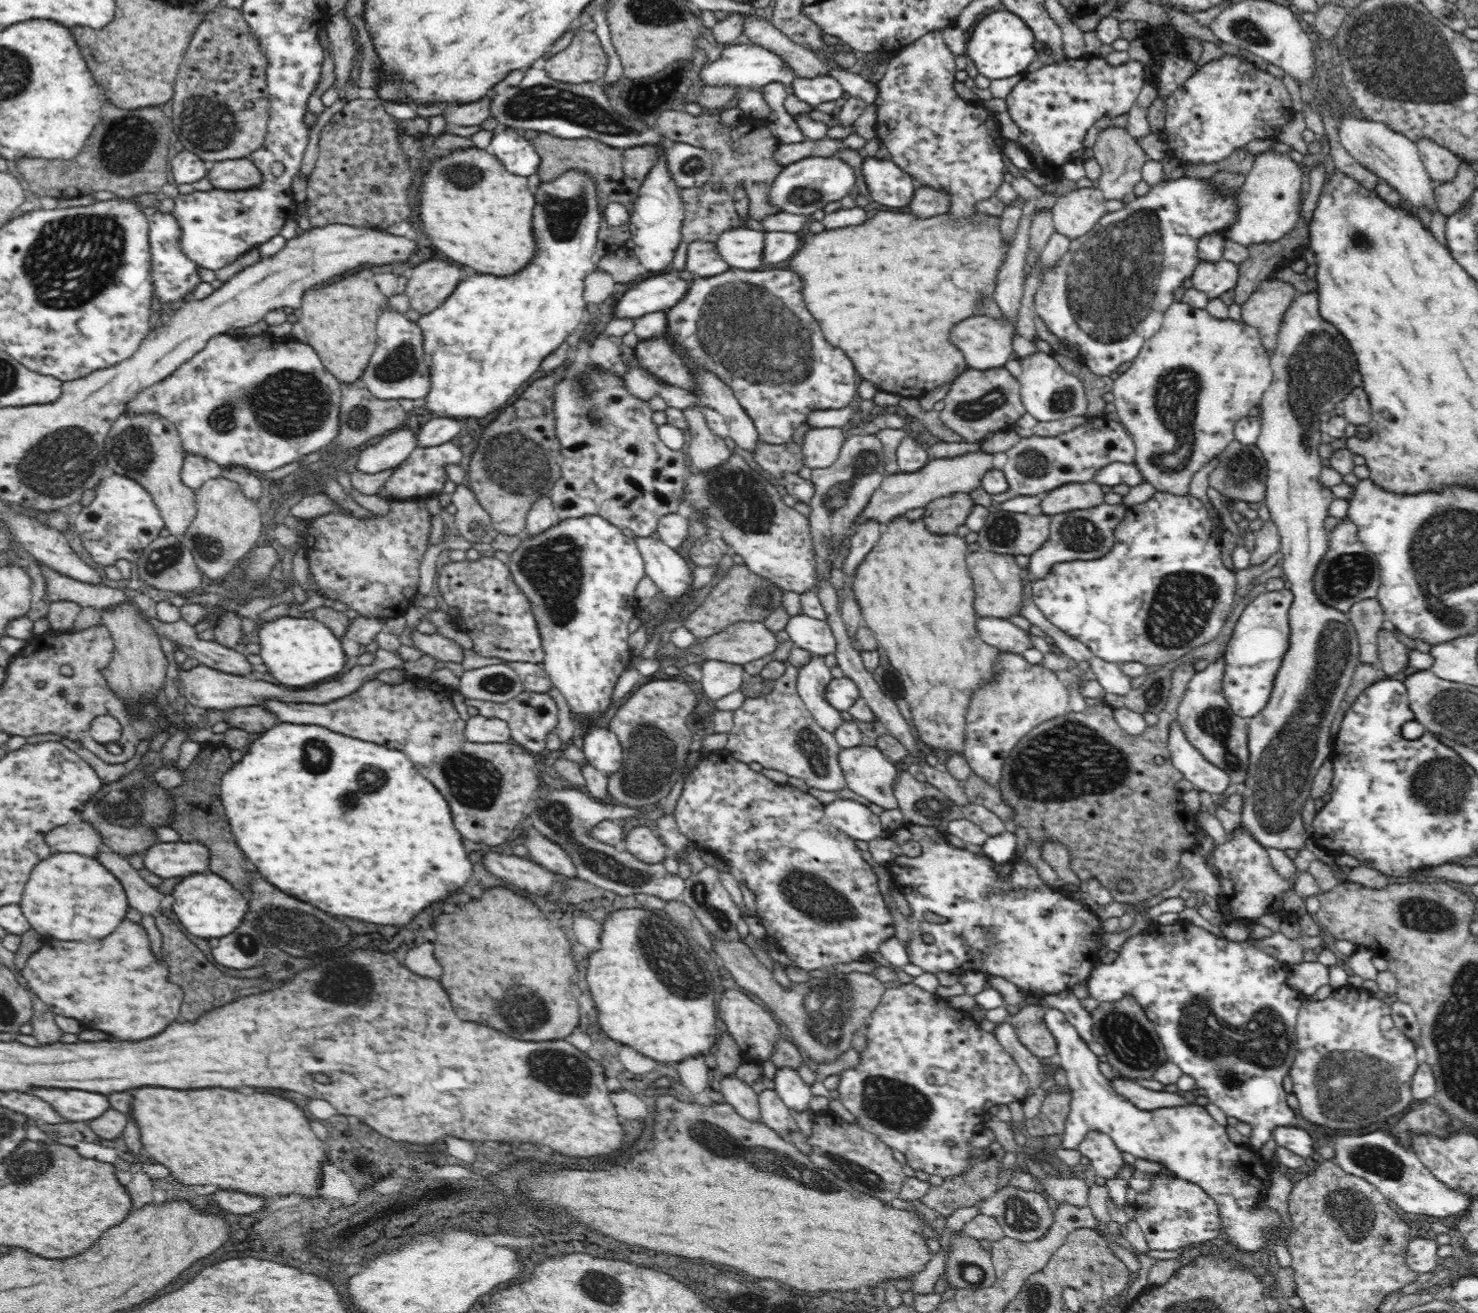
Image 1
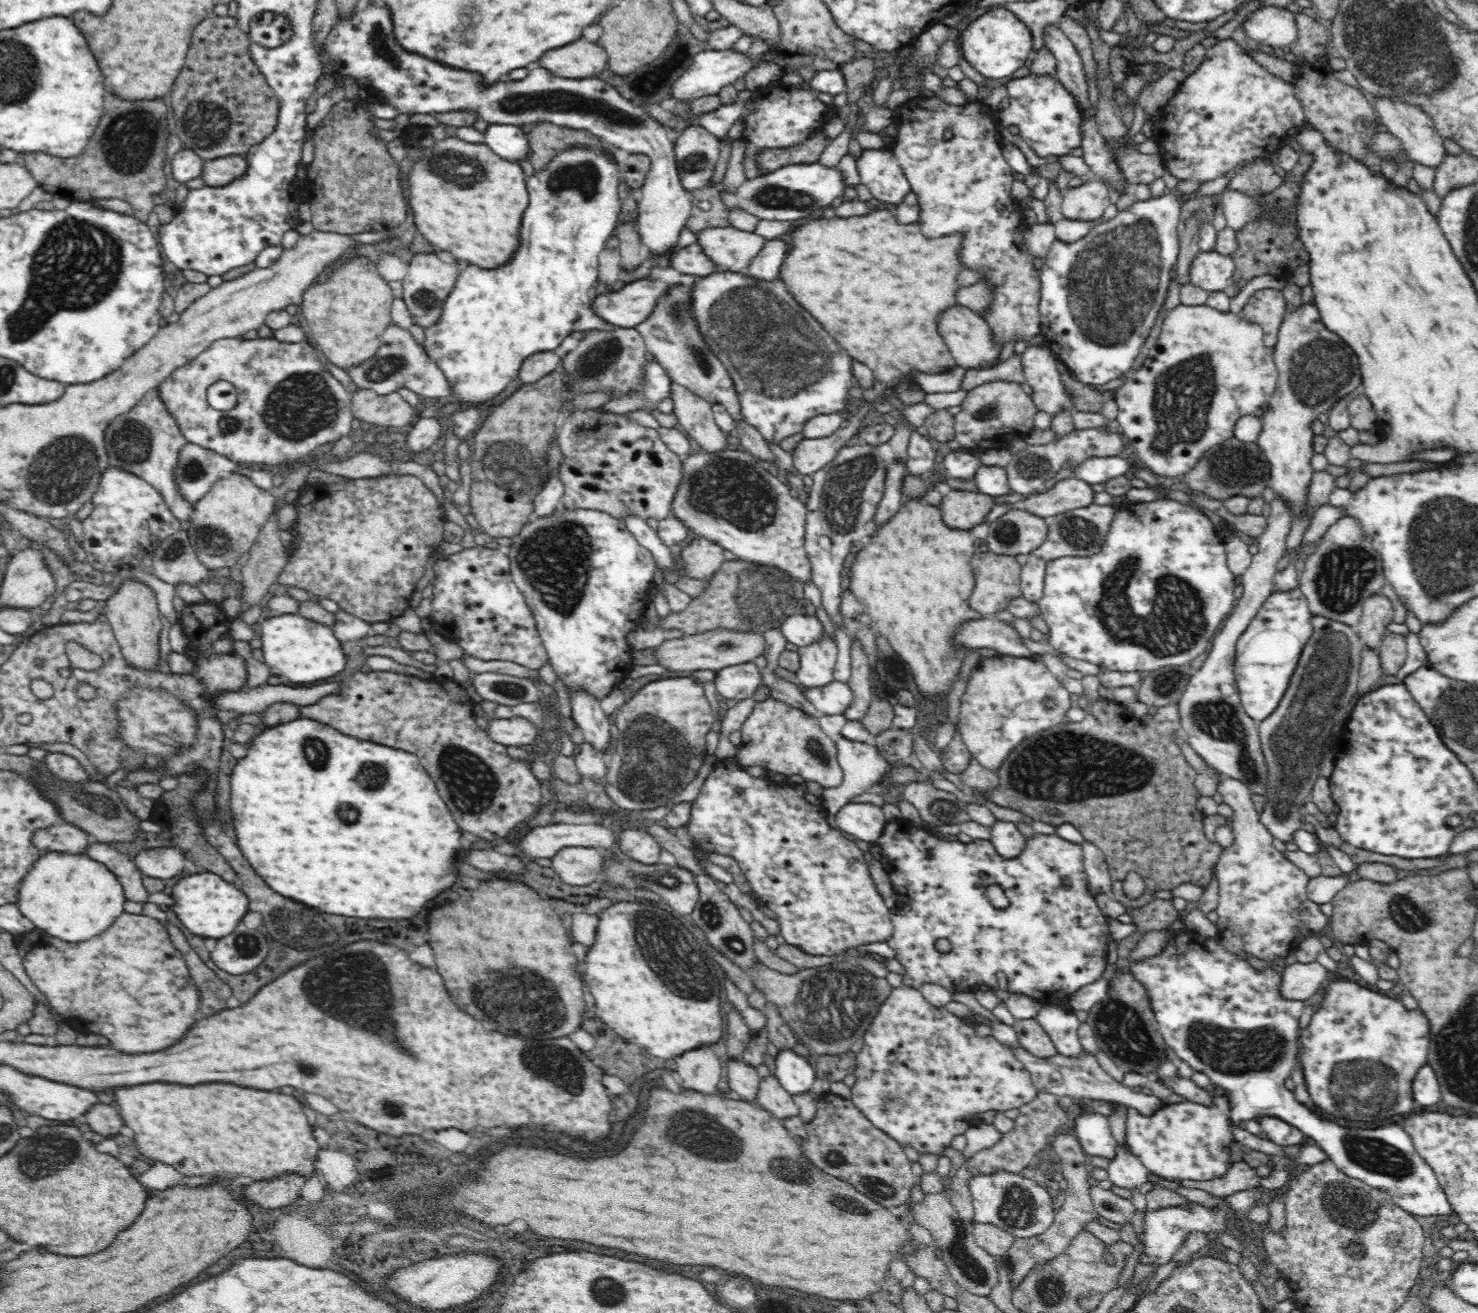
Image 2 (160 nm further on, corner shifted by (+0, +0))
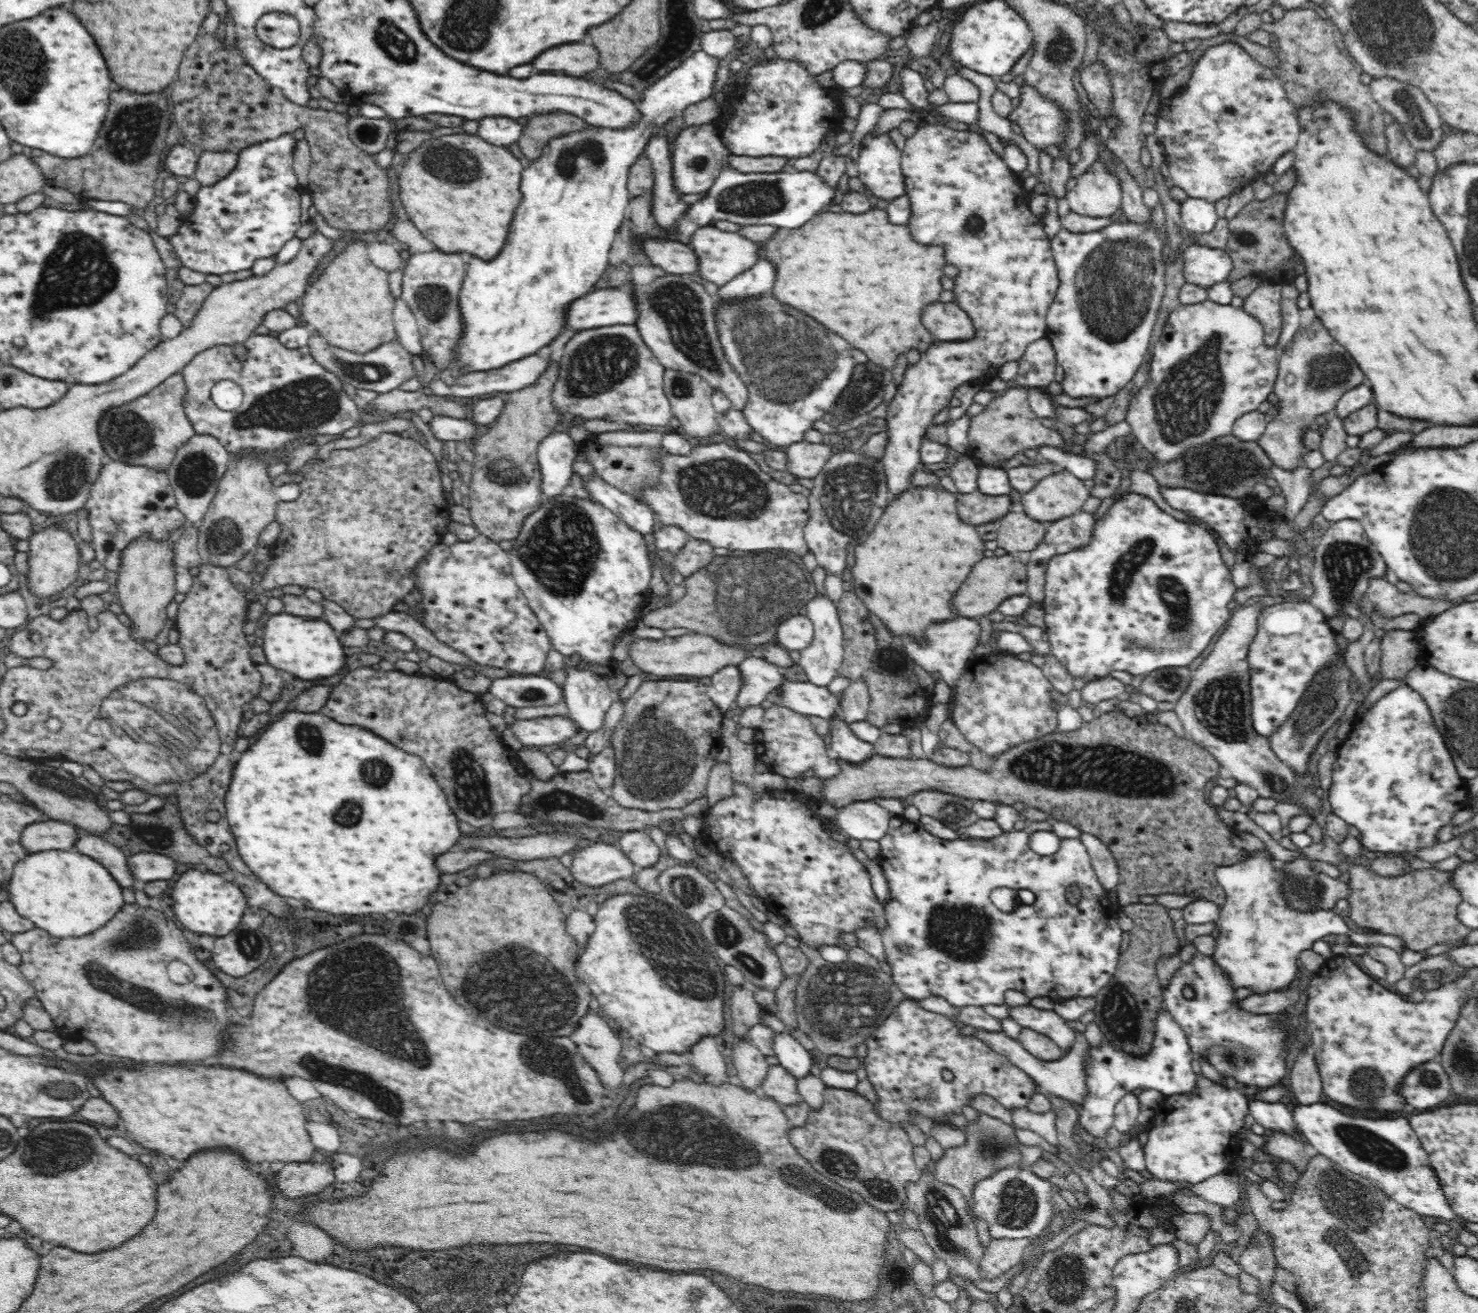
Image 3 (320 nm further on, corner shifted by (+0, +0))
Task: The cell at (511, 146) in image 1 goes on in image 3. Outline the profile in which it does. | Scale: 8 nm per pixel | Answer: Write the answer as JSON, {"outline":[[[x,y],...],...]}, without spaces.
{"outline":[[[486,118],[486,122],[480,122],[478,136],[496,146],[510,146],[521,138],[523,126],[517,121],[507,118]]]}

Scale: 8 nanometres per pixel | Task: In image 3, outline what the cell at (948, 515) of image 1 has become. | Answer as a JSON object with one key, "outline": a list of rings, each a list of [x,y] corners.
{"outline":[[[978,490],[966,493],[956,493],[958,514],[968,524],[988,524],[997,522],[1003,515],[1008,514],[1013,507],[1010,495],[988,496]]]}

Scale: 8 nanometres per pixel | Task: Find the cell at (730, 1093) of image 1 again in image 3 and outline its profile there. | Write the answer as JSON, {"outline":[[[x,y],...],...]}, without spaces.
{"outline":[[[746,1039],[740,1040],[733,1046],[731,1060],[742,1082],[742,1087],[753,1091],[758,1090],[766,1079],[769,1069],[766,1055]]]}

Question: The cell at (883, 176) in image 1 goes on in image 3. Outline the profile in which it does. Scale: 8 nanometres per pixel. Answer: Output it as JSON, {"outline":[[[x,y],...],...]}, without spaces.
{"outline":[[[888,132],[880,134],[880,136],[869,133],[862,138],[859,157],[856,161],[859,171],[858,176],[874,196],[894,200],[894,198],[898,198],[906,192],[900,158],[902,158],[902,151],[896,147]]]}

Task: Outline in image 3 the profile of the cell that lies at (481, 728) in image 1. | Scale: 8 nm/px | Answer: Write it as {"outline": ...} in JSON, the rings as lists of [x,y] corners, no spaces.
{"outline":[[[546,716],[528,720],[517,719],[512,726],[506,726],[512,730],[514,736],[518,738],[522,744],[526,746],[552,746],[552,744],[560,744],[570,740],[572,736],[576,736],[581,728],[574,719],[566,716]]]}

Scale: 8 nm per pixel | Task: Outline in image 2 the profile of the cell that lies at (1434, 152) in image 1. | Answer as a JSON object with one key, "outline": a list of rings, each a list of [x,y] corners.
{"outline":[[[1381,98],[1373,103],[1372,105],[1379,115],[1378,122],[1390,130],[1390,133],[1401,139],[1401,143],[1406,147],[1407,153],[1410,154],[1410,158],[1414,162],[1430,166],[1434,170],[1438,169],[1438,166],[1446,160],[1447,156],[1443,138],[1438,136],[1430,117],[1424,114],[1422,109],[1412,104],[1402,104],[1402,101],[1404,100],[1398,98]]]}

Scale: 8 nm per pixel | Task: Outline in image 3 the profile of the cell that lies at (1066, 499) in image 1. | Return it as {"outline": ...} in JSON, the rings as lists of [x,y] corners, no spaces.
{"outline":[[[1062,470],[1038,481],[1028,493],[1021,493],[1020,506],[1030,518],[1048,524],[1078,513],[1090,496],[1083,480]]]}

